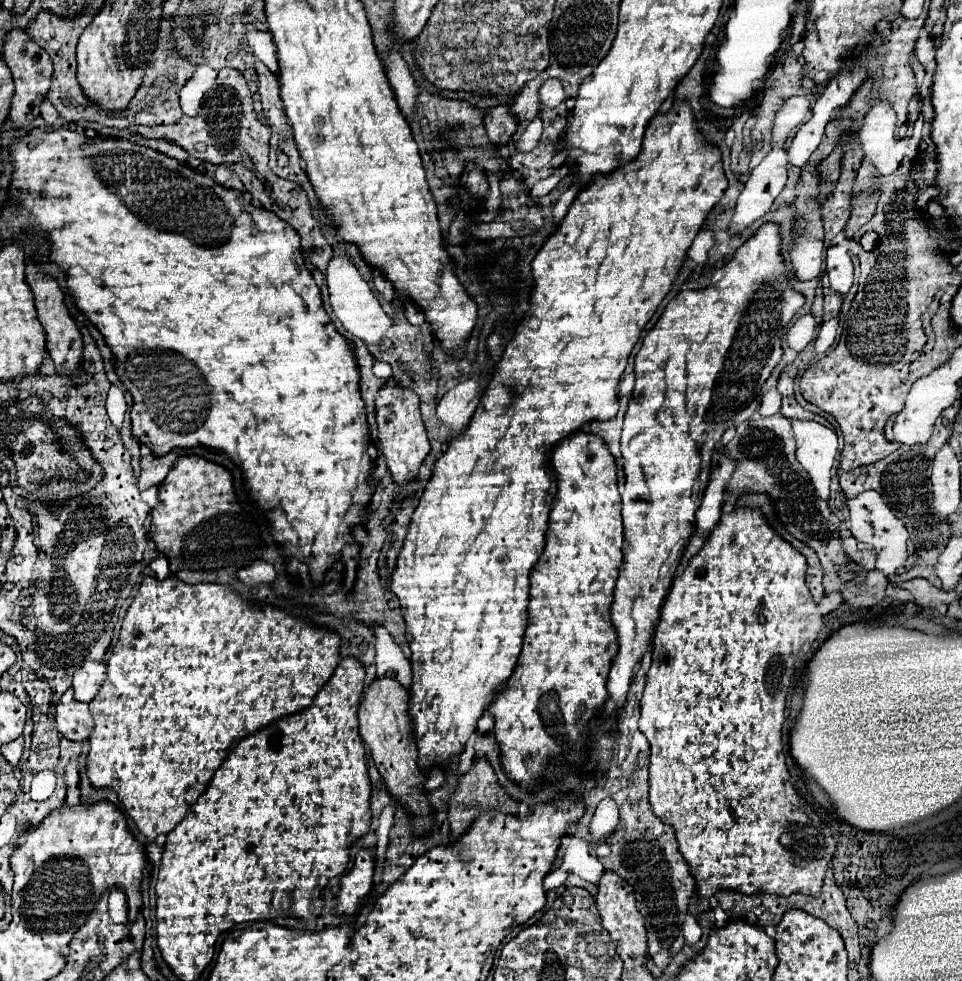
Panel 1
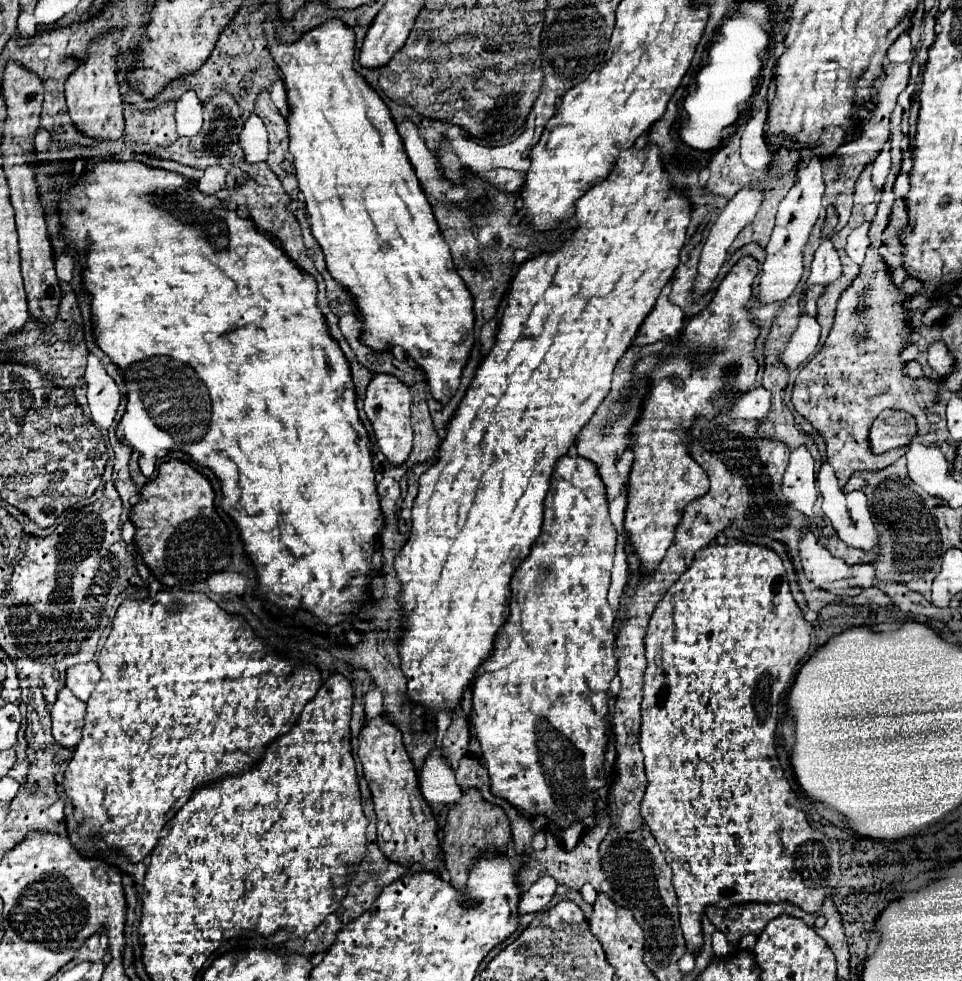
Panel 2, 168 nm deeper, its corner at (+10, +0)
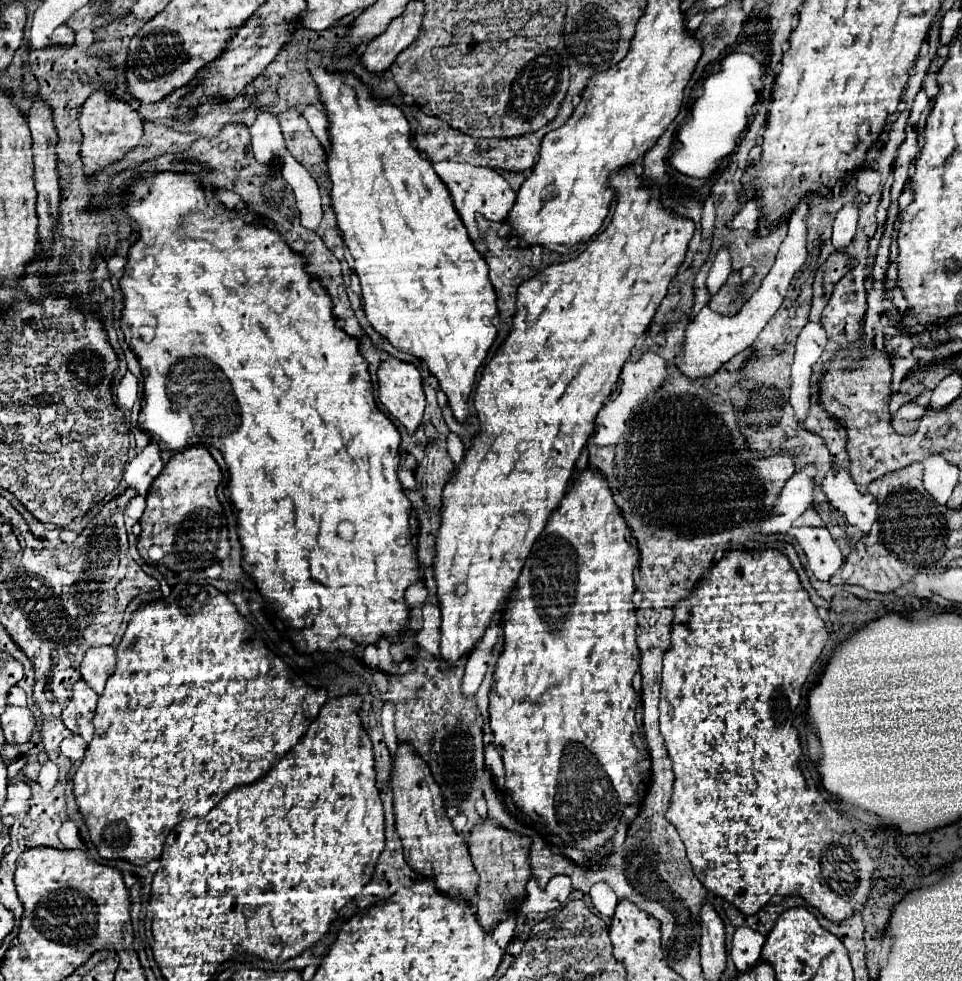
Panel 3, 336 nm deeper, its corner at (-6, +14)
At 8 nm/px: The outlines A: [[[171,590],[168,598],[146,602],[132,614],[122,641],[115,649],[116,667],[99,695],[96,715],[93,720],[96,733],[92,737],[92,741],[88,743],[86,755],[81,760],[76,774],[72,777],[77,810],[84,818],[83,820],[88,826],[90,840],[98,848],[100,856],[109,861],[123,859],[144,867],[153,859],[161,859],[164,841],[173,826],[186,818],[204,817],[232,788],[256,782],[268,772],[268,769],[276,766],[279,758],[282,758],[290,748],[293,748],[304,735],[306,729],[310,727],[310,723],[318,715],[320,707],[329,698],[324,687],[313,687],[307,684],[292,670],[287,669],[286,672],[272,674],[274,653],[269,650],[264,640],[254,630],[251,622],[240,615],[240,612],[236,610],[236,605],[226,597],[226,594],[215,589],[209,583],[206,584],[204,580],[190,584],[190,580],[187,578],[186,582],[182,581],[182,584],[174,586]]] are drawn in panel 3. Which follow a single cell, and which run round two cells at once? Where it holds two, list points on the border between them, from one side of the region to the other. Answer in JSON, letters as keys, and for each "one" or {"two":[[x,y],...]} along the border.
{"A":"one"}

